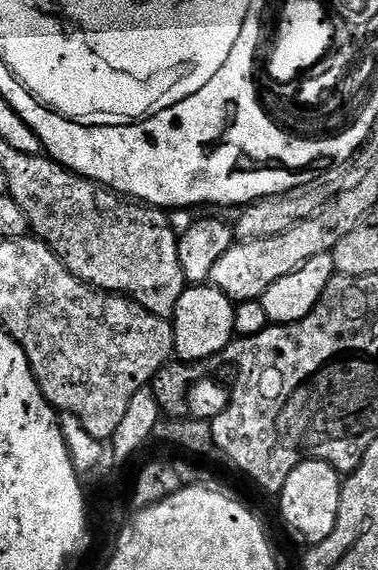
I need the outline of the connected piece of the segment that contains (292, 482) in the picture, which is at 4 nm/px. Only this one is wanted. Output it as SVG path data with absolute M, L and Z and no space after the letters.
M305 460L292 469L290 476L286 476L286 484L279 492L280 514L304 548L322 544L322 540L326 540L334 530L342 485L342 474L336 470L339 469L331 462Z

